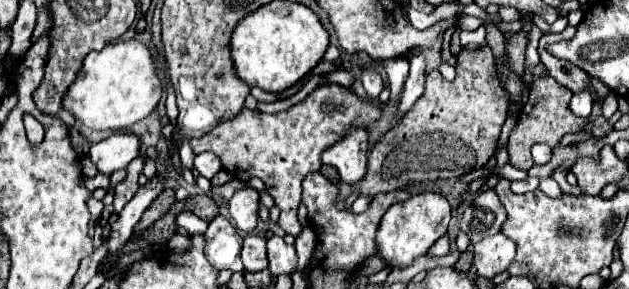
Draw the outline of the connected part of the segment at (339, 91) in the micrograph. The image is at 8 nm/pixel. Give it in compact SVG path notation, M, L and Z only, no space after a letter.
M324 84L324 86L318 86L312 94L308 94L302 102L298 102L292 108L278 112L278 114L264 114L260 110L242 108L232 120L220 122L208 134L204 134L200 138L190 138L190 146L192 146L194 154L214 152L222 160L224 170L236 180L248 182L252 176L258 176L264 182L266 192L274 198L274 204L282 210L278 224L284 228L286 234L298 236L302 232L302 224L298 222L296 212L298 212L300 198L302 198L304 176L310 172L318 172L322 168L322 160L320 160L322 152L326 148L334 146L334 142L342 140L342 136L346 136L346 132L350 128L368 128L374 122L378 122L382 116L382 108L384 108L384 104L380 104L380 102L358 98L352 88L344 88L340 84Z

